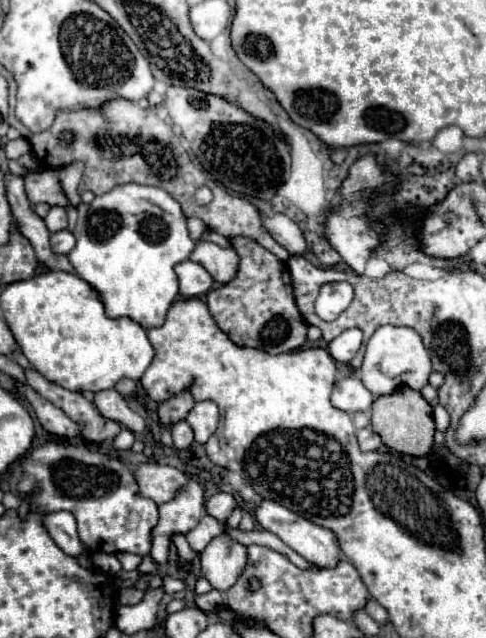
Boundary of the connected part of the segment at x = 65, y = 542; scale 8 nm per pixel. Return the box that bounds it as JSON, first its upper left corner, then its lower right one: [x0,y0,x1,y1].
[44,511,90,555]

